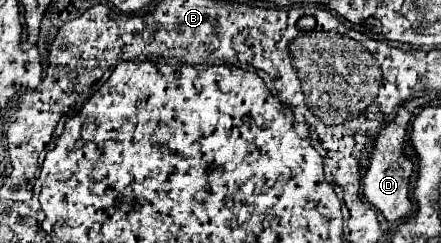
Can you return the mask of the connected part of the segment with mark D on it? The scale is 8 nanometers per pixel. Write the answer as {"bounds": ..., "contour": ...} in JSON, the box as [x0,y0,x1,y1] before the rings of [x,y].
{"bounds":[363,122,414,222],"contour":[[[392,122],[386,125],[380,132],[375,142],[375,152],[369,162],[369,170],[365,174],[363,182],[363,194],[369,202],[375,204],[377,210],[389,220],[389,222],[403,222],[413,214],[413,202],[409,198],[409,178],[414,169],[413,163],[405,156],[405,142],[407,126],[397,125]]]}

